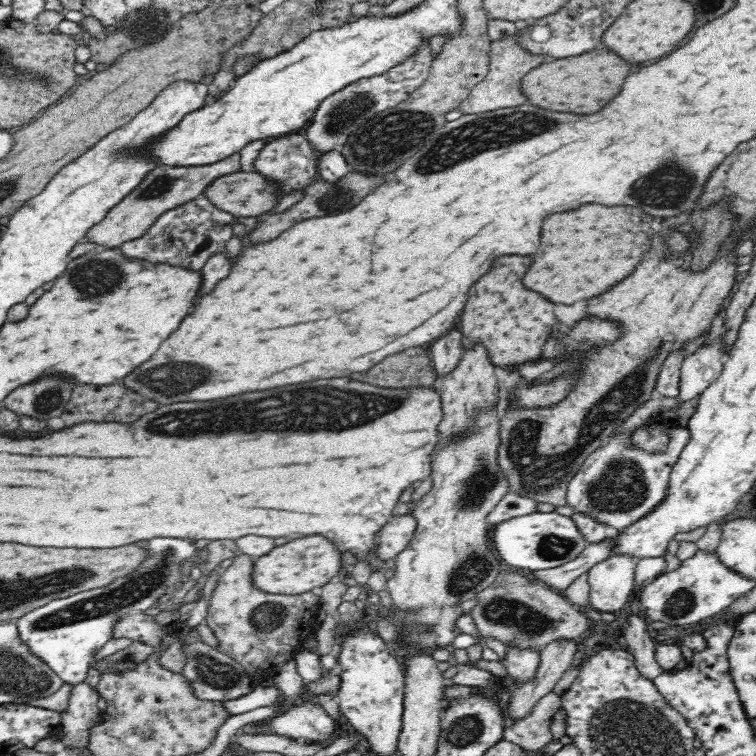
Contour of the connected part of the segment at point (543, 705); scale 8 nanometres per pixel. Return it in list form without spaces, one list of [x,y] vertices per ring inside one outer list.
[[[552,692],[543,696],[532,710],[512,726],[504,728],[504,739],[524,750],[543,749],[551,741],[551,718],[562,708],[562,696]]]

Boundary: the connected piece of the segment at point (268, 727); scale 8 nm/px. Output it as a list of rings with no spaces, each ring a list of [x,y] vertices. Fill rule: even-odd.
[[[301,702],[286,714],[272,718],[268,724],[247,724],[238,732],[266,731],[266,734],[300,737],[326,744],[332,743],[339,734],[336,726],[336,721],[323,711],[318,702]]]

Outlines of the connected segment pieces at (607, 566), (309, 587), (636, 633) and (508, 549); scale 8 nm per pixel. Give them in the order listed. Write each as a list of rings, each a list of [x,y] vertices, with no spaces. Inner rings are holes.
[[[613,552],[589,570],[588,586],[592,608],[601,611],[622,610],[634,590],[636,557]]]
[[[306,536],[300,540],[292,540],[284,546],[278,546],[268,556],[262,556],[254,566],[254,585],[264,592],[283,595],[320,590],[332,578],[336,578],[344,567],[342,550],[324,536]]]
[[[631,612],[627,616],[623,633],[639,675],[646,680],[653,681],[662,674],[663,668],[656,662],[655,648],[657,645],[651,638],[647,625],[642,615]]]
[[[556,511],[532,512],[518,516],[494,526],[492,542],[496,552],[510,566],[526,570],[548,570],[576,560],[588,546],[586,536],[580,532],[572,517],[560,515]]]

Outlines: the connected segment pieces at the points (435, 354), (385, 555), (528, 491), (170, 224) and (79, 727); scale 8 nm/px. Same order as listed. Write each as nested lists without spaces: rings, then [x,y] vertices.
[[[452,330],[446,336],[442,336],[440,340],[436,340],[430,346],[430,356],[434,362],[435,374],[444,376],[448,374],[452,368],[456,368],[456,362],[460,360],[464,348],[462,348],[462,332],[460,330]]]
[[[411,512],[392,515],[381,528],[380,541],[377,542],[376,553],[385,561],[402,552],[416,532],[417,520]]]
[[[658,234],[658,236],[654,238],[654,250],[656,250],[656,256],[654,256],[654,258],[650,256],[650,260],[642,262],[642,264],[636,268],[636,272],[634,272],[632,276],[628,276],[624,282],[620,282],[620,284],[618,284],[618,288],[616,288],[614,292],[610,292],[610,294],[604,298],[604,302],[602,302],[602,304],[598,304],[598,306],[592,306],[592,308],[590,308],[590,312],[594,312],[594,314],[598,314],[598,316],[610,316],[610,318],[624,320],[624,322],[628,324],[628,336],[626,336],[622,342],[618,342],[616,346],[612,346],[612,348],[608,348],[608,350],[600,352],[598,356],[592,356],[592,360],[588,362],[588,368],[586,368],[586,380],[584,380],[584,382],[582,382],[582,384],[580,384],[580,386],[578,386],[578,388],[570,394],[570,398],[566,398],[562,404],[558,404],[558,406],[554,406],[554,408],[550,408],[550,410],[542,410],[542,412],[538,412],[538,410],[514,410],[514,412],[508,412],[508,414],[504,416],[504,420],[502,420],[502,432],[500,432],[502,444],[500,444],[500,450],[498,450],[498,460],[500,460],[500,468],[504,470],[504,474],[508,476],[510,484],[512,484],[512,490],[520,492],[522,496],[526,496],[527,498],[540,503],[567,506],[569,504],[567,502],[568,483],[572,480],[572,478],[574,478],[574,475],[578,472],[582,463],[586,460],[586,457],[590,456],[590,454],[592,454],[595,450],[598,450],[598,447],[606,445],[607,440],[626,421],[626,418],[629,418],[632,414],[634,414],[634,412],[636,412],[637,408],[641,408],[646,402],[649,402],[652,398],[654,398],[662,366],[668,359],[670,352],[676,350],[677,348],[686,346],[687,342],[698,337],[700,332],[710,330],[712,319],[715,314],[719,312],[720,304],[722,304],[724,298],[728,296],[728,292],[730,292],[730,288],[732,288],[732,285],[735,282],[734,277],[736,276],[736,266],[734,261],[736,256],[733,255],[732,252],[736,248],[736,245],[732,246],[732,248],[722,250],[722,254],[720,254],[720,256],[716,256],[716,260],[710,264],[710,268],[708,268],[706,272],[702,272],[702,274],[690,274],[690,272],[680,272],[680,268],[672,266],[672,264],[670,264],[670,260],[668,260],[668,262],[664,262],[664,260],[660,260],[660,258],[658,258],[658,256],[660,256],[660,248],[662,248],[662,240],[660,240],[660,236],[662,236],[662,234]]]
[[[202,194],[163,212],[142,236],[126,241],[119,247],[126,257],[186,265],[200,271],[213,252],[226,250],[225,244],[233,235],[232,226],[235,221],[236,217],[233,214],[218,208]]]
[[[86,681],[77,682],[71,685],[68,697],[68,711],[62,714],[61,729],[66,736],[61,741],[61,747],[85,746],[89,739],[90,727],[94,722],[98,724],[102,712],[98,710],[100,700],[97,687]]]

